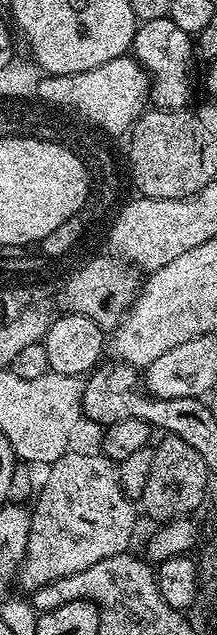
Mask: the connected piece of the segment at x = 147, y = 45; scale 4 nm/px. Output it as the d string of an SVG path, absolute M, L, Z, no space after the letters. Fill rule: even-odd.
M168 16L160 20L148 20L141 23L134 33L132 54L150 77L150 102L157 109L185 110L191 105L189 102L194 98L194 54L196 58L196 42L191 34L182 31Z

